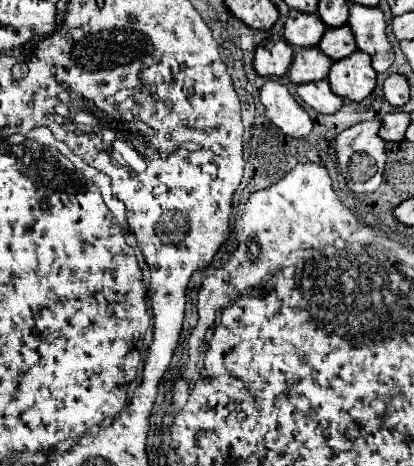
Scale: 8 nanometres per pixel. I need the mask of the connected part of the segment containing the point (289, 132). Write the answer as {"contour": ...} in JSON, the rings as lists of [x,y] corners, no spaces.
{"contour":[[[267,80],[261,88],[259,100],[265,106],[265,118],[285,136],[291,138],[309,136],[313,128],[309,114],[301,108],[301,104],[289,94],[289,90],[281,82]]]}

